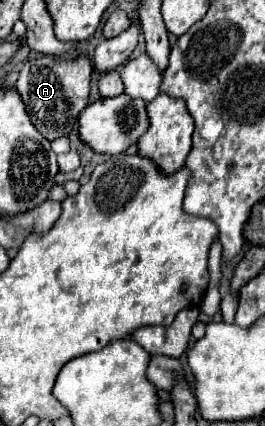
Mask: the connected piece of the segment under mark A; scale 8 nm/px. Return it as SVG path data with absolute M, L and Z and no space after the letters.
M86 54L76 58L60 58L60 56L40 56L34 64L24 66L20 70L20 78L16 82L16 90L20 92L26 110L32 118L32 124L40 134L48 140L56 140L60 136L68 136L78 122L78 114L88 104L90 98L90 76L92 76L92 60Z

